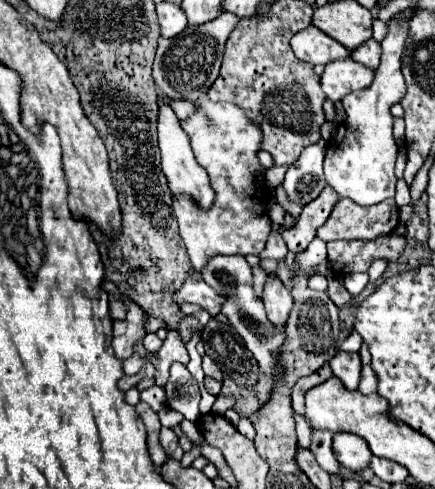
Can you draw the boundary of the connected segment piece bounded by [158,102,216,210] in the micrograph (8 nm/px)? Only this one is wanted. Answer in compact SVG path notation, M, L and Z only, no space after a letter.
M158 102L160 104L160 116L158 116L158 142L160 142L160 156L162 156L162 172L168 180L168 188L174 196L180 196L180 194L186 194L192 198L192 202L198 204L198 208L202 210L208 210L216 198L216 192L212 190L210 186L210 180L208 180L208 172L204 168L200 168L200 164L196 162L196 156L190 148L190 142L188 142L188 136L186 132L180 128L178 124L178 118L174 114L174 110L164 104L164 102Z

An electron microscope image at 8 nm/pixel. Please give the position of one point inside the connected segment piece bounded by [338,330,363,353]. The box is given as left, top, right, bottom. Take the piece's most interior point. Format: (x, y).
(353, 343)

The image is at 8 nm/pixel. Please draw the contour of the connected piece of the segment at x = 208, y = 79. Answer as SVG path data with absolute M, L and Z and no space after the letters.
M226 12L224 24L204 24L204 26L196 26L196 28L186 28L182 34L178 34L172 40L160 40L154 68L152 68L156 86L172 100L194 102L202 94L206 94L208 88L218 78L224 44L236 24L238 24L238 18L230 12Z

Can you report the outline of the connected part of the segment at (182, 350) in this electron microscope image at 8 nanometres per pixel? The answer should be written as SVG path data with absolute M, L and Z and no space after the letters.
M168 330L168 336L162 344L162 348L156 352L158 360L154 362L156 366L156 384L158 386L164 386L168 382L168 368L172 362L182 362L182 364L188 364L188 352L186 352L186 346L184 346L184 340L180 336L178 330Z

